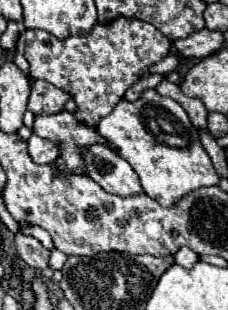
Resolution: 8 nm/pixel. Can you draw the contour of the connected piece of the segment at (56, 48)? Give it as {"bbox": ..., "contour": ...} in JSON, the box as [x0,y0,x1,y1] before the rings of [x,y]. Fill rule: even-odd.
{"bbox":[16,17,172,129],"contour":[[[116,17],[108,23],[96,23],[88,35],[68,39],[58,39],[48,31],[26,29],[16,43],[16,51],[30,63],[30,77],[44,79],[70,93],[76,101],[74,117],[90,129],[96,129],[98,121],[116,107],[136,81],[148,77],[150,67],[160,63],[170,49],[172,43],[154,25],[136,17]]]}

